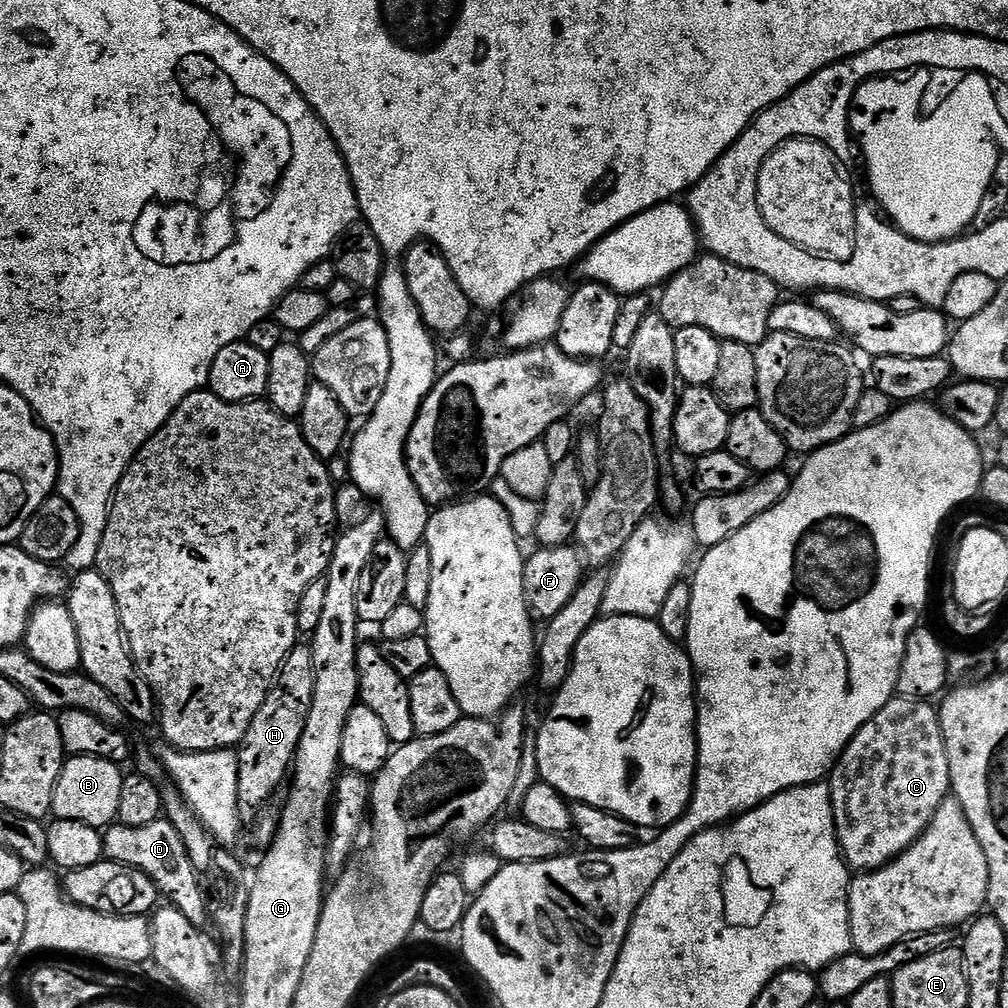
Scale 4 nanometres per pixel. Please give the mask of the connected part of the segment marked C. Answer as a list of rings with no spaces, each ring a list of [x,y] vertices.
[[[899,694],[893,696],[858,734],[854,734],[830,773],[836,841],[840,843],[845,864],[863,874],[892,863],[928,829],[940,803],[949,799],[951,786],[950,762],[946,758],[937,705]]]

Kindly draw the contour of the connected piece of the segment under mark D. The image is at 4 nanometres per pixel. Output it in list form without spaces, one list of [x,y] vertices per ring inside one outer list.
[[[167,818],[150,822],[150,826],[126,826],[116,822],[103,833],[104,859],[116,864],[125,864],[145,872],[155,882],[157,893],[164,896],[171,907],[176,908],[193,924],[204,926],[209,923],[208,901],[206,893],[200,886],[200,878],[190,862],[190,854],[182,842],[182,834],[174,830]]]

